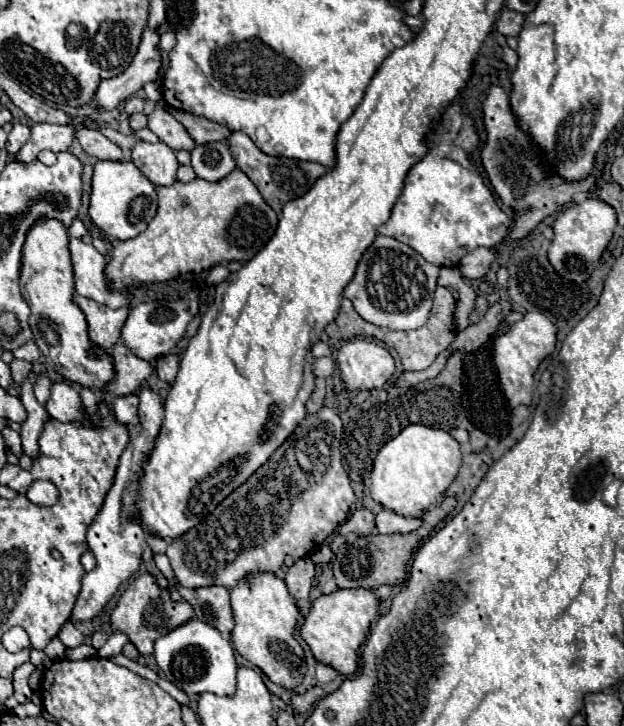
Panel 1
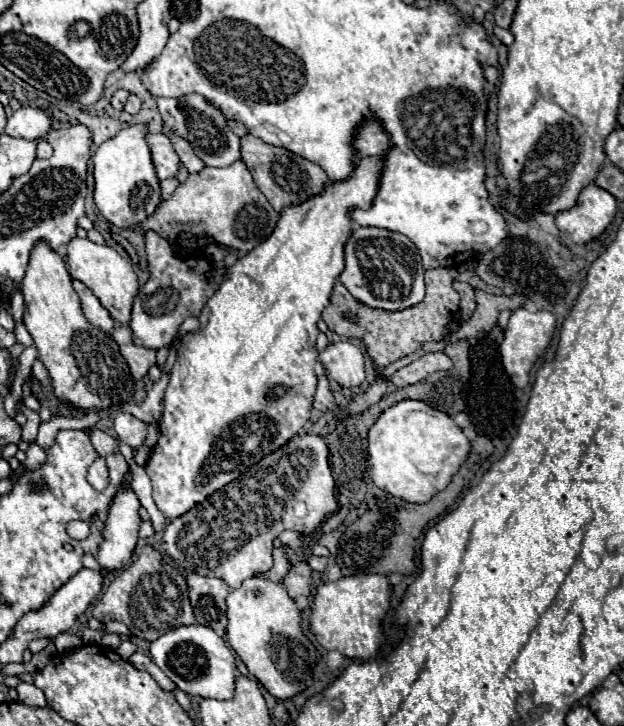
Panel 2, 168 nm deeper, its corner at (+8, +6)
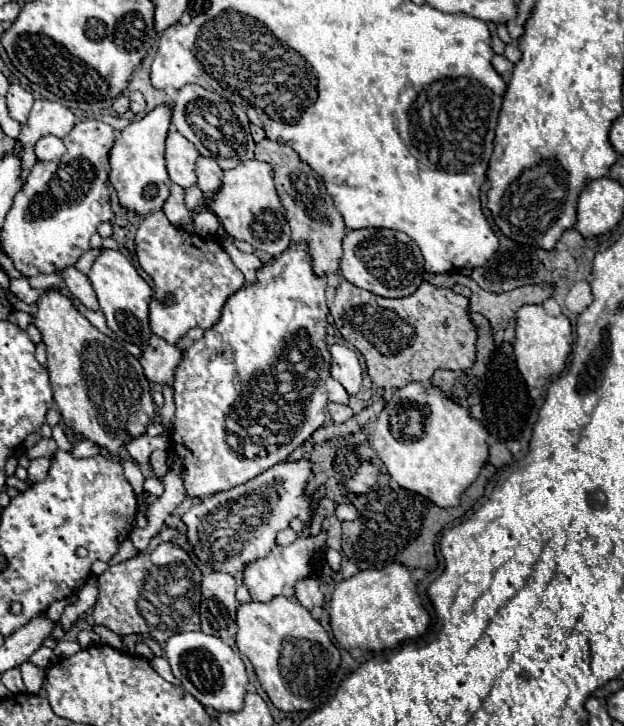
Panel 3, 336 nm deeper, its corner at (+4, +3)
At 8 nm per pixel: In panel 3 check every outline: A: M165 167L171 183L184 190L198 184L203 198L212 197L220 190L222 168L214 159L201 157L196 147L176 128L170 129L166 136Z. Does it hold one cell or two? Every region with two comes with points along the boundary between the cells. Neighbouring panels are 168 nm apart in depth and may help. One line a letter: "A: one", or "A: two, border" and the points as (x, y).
A: two, border (199, 155), (194, 163), (194, 174), (197, 183)

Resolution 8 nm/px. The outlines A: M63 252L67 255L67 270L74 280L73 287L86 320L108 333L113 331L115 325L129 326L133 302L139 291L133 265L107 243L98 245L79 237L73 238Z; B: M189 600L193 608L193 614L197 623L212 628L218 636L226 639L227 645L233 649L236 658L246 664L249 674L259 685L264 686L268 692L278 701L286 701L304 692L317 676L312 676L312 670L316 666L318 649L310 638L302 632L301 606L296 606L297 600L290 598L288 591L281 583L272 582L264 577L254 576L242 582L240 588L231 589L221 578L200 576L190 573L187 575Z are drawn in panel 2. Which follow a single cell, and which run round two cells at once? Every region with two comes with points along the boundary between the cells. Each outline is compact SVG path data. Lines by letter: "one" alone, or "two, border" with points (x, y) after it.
A: two, border (74, 280), (80, 280), (91, 291), (109, 313), (115, 324)
B: two, border (231, 589), (225, 598), (226, 625), (224, 636), (226, 638)

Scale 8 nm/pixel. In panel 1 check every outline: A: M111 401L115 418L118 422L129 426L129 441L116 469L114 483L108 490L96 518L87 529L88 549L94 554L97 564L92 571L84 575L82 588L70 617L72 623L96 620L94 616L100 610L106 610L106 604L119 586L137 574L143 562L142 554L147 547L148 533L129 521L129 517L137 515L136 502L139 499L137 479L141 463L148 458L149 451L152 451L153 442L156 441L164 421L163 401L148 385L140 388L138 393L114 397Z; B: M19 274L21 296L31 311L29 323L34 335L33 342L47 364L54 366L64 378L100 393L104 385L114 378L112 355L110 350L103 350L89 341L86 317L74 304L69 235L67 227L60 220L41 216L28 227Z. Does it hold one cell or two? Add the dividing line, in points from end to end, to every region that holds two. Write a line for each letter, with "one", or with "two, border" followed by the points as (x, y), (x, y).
A: two, border (137, 393), (138, 417), (129, 427)
B: one

